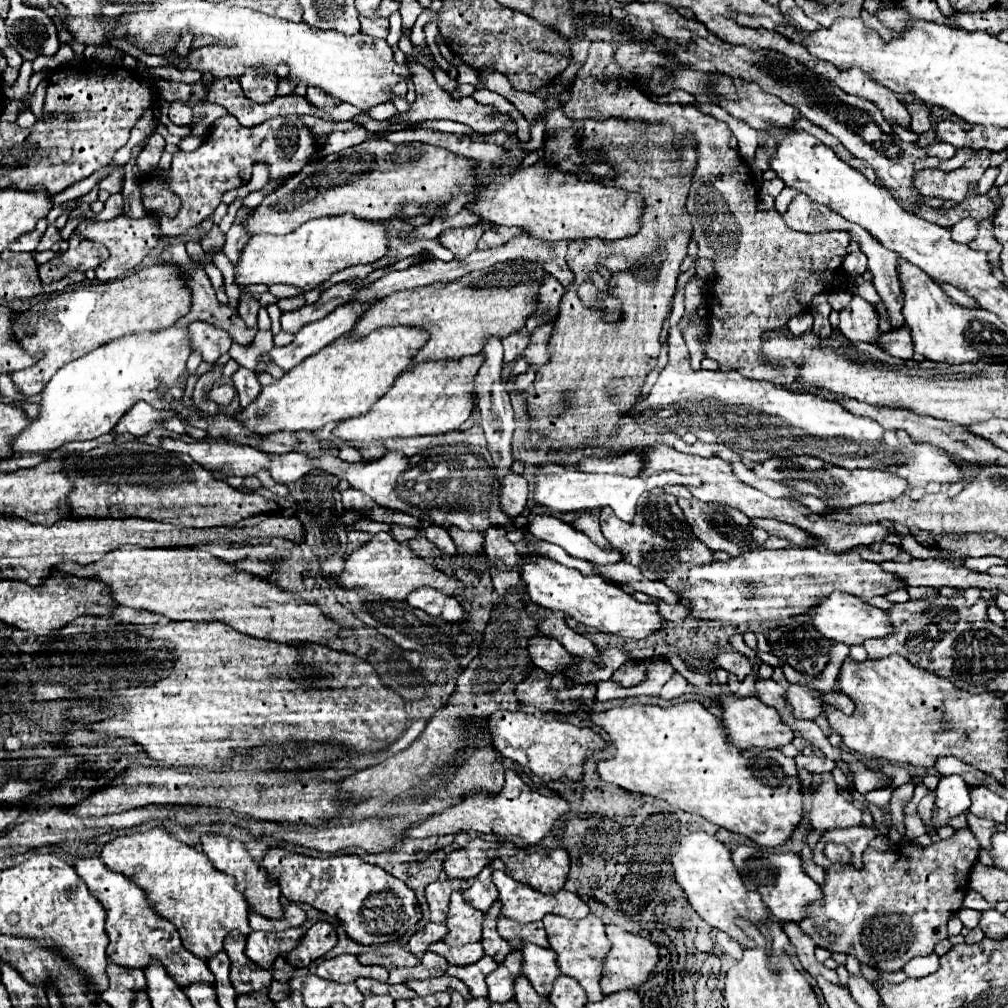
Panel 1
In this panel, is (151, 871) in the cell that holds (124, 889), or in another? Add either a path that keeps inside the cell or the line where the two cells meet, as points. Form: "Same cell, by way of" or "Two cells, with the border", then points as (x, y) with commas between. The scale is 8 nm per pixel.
Two cells, with the border (99, 854), (107, 868), (130, 878), (145, 892), (148, 903), (158, 915), (172, 921), (175, 928), (179, 931), (183, 946)

